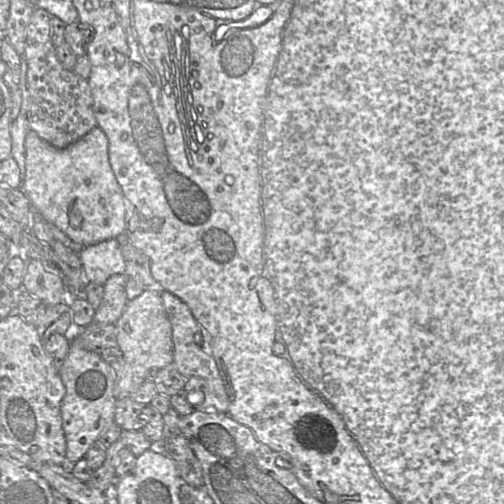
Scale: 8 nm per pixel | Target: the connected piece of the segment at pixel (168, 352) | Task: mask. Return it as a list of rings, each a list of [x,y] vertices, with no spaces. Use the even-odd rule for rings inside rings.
[[[146,288],[139,296],[129,300],[115,325],[120,356],[110,365],[116,373],[116,399],[123,399],[137,392],[151,369],[161,369],[173,362],[172,327],[161,292]]]

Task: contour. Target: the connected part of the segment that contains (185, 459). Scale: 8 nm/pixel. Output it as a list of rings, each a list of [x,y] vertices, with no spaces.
[[[172,407],[163,415],[163,440],[167,456],[176,463],[184,482],[194,488],[204,488],[201,463],[179,427],[180,418],[181,416]]]

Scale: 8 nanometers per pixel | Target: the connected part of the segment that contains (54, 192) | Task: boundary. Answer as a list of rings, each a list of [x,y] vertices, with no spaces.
[[[99,126],[65,148],[50,145],[35,131],[30,130],[24,145],[25,175],[20,188],[29,199],[34,213],[46,222],[56,225],[72,241],[80,245],[97,244],[126,232],[126,201],[110,165],[108,138]]]

